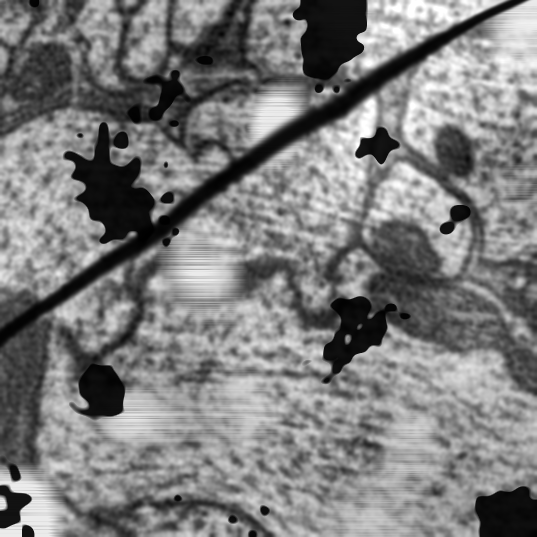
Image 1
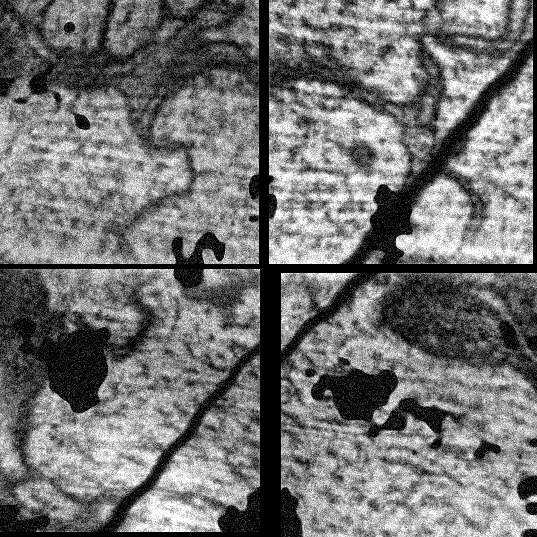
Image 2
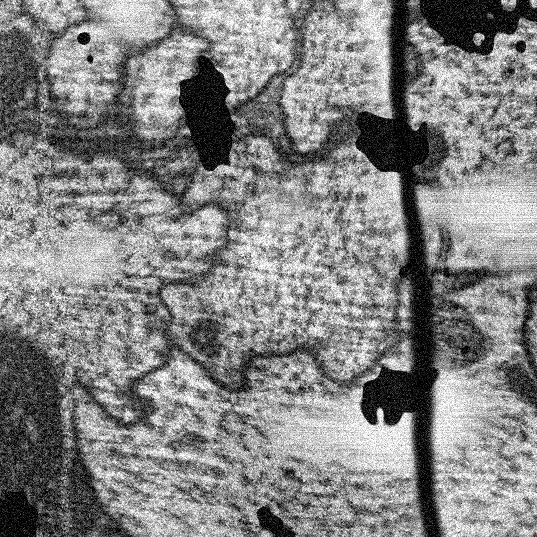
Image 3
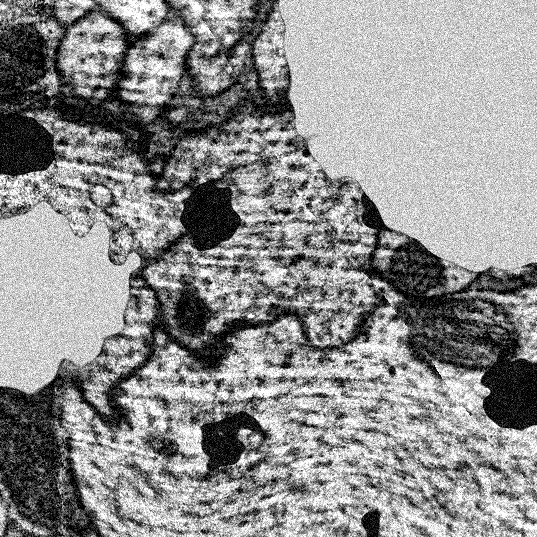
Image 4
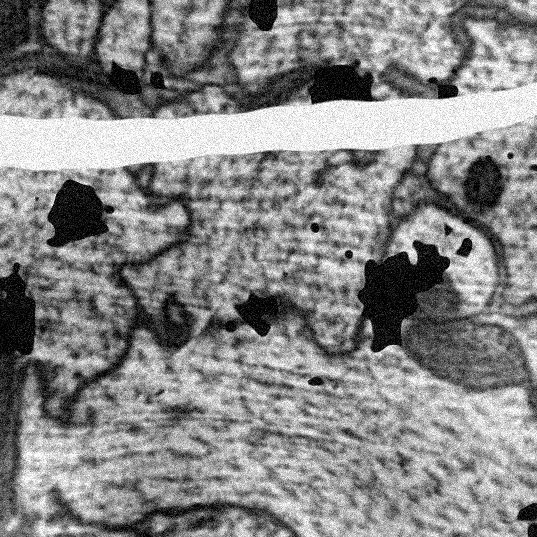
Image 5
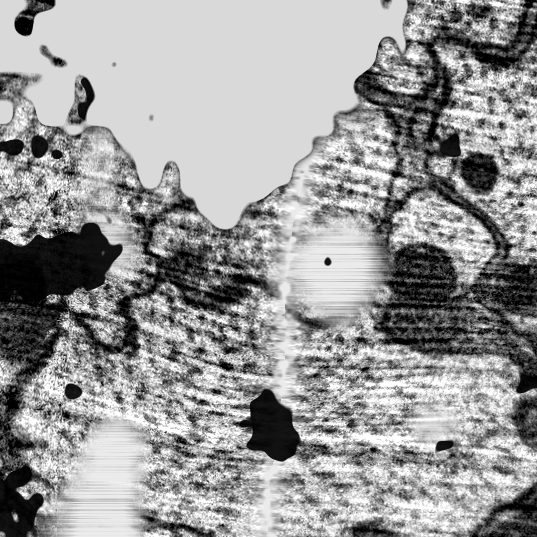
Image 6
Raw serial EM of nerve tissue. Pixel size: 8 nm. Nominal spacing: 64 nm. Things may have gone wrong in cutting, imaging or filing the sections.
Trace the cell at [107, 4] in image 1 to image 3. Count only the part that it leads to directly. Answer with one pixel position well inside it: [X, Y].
[83, 67]

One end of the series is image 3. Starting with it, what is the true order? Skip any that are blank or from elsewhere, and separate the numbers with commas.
3, 4, 5, 1, 2, 6

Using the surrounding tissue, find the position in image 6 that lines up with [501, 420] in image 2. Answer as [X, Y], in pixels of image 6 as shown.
[480, 404]

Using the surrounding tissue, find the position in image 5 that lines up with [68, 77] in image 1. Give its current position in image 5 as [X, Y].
[24, 30]

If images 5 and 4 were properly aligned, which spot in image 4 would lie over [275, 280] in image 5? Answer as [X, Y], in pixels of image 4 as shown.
[273, 280]

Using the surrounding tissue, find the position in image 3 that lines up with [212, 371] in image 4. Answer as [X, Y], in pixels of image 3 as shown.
[232, 385]

